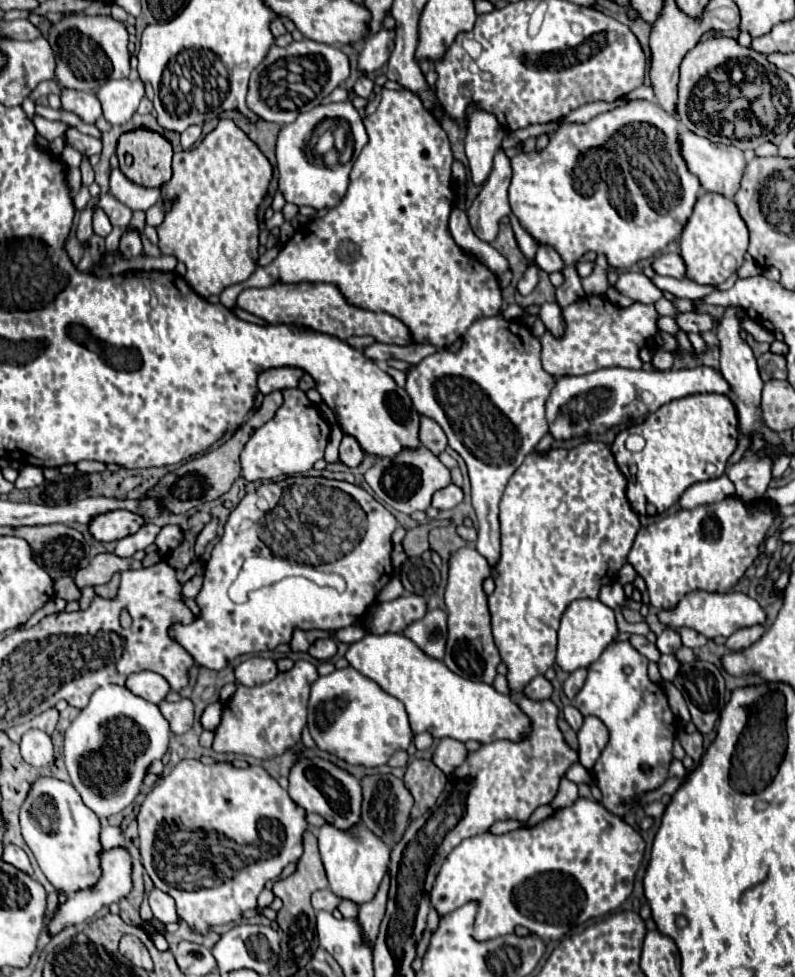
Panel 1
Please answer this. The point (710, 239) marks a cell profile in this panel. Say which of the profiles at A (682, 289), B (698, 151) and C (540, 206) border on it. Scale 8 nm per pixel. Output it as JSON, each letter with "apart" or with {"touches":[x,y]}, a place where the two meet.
{"A":{"touches":[699,283]},"B":{"touches":[718,193]},"C":{"touches":[689,215]}}

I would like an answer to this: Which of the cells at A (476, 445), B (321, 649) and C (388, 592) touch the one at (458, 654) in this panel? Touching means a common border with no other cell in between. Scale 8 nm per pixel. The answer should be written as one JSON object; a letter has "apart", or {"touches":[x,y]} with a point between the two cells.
{"A":{"touches":[482,555]},"B":"apart","C":"apart"}

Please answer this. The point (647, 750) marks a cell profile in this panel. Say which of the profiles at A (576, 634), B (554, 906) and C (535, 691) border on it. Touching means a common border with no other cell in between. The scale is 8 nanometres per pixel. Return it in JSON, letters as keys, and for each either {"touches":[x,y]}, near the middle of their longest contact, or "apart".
{"A":{"touches":[600,654]},"B":{"touches":[610,810]},"C":"apart"}

